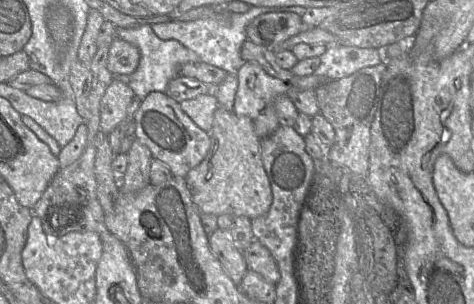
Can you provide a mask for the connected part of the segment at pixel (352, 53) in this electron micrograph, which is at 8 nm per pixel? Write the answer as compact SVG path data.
M342 44L326 46L320 58L315 76L324 76L330 80L347 77L363 67L374 66L382 62L382 49L359 48Z

